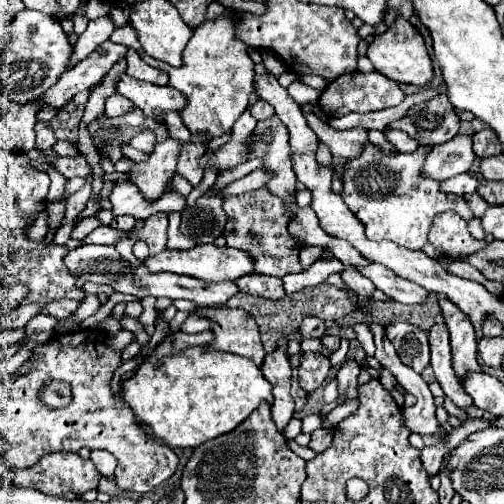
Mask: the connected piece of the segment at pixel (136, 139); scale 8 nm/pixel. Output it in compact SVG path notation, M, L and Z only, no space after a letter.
M144 129L140 133L136 133L130 141L130 145L134 149L140 149L144 153L152 153L152 145L156 145L156 135L150 131L150 129Z

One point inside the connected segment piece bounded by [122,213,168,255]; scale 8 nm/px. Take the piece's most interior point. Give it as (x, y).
(153, 233)

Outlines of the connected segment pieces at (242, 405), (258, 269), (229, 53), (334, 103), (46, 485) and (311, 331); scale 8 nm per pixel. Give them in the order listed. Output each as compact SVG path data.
M170 337L154 349L154 355L136 369L132 379L124 381L122 397L136 417L152 429L152 435L172 449L194 449L210 439L226 435L246 421L260 403L266 401L272 405L274 401L272 385L268 385L252 359L208 351L204 345L174 353Z
M258 189L252 193L228 197L228 203L224 203L224 211L228 215L228 225L224 229L226 241L230 247L242 249L254 259L254 273L284 277L288 273L304 271L298 259L298 243L288 233L290 211L280 197L276 197L268 189Z
M226 9L222 17L216 21L204 21L196 31L194 37L188 41L184 49L184 65L171 67L170 65L150 57L136 41L136 33L130 25L114 29L112 41L122 43L126 47L136 49L146 63L155 68L164 69L170 75L170 87L178 89L186 97L186 105L178 111L184 125L190 133L206 133L208 139L216 139L232 129L236 119L246 111L248 99L252 93L252 77L254 77L254 63L246 53L246 45L236 41L232 29L236 25L238 13L234 9Z
M354 71L354 73L348 73L348 75L342 75L342 77L334 79L322 91L322 97L320 97L318 103L320 103L322 111L328 113L330 117L342 117L342 115L352 113L352 111L368 113L368 111L380 111L380 109L396 107L398 103L402 103L402 99L404 98L405 94L398 87L398 83L388 81L388 77L382 77L378 71L372 71L372 73Z
M48 453L44 455L36 465L26 469L14 469L12 471L12 483L18 487L32 487L36 491L42 491L46 495L54 497L66 497L66 499L80 499L86 491L96 489L100 481L100 473L94 467L90 459L82 459L78 453Z
M308 317L302 321L300 325L300 335L302 339L316 339L316 337L322 337L326 331L326 325L322 321L316 321L314 317Z

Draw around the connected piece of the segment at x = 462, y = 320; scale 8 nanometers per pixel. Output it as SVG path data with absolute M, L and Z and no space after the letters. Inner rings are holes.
M440 299L442 315L450 331L450 345L452 345L452 367L458 381L464 381L464 377L470 371L482 371L478 359L476 359L476 337L472 323L452 301Z

